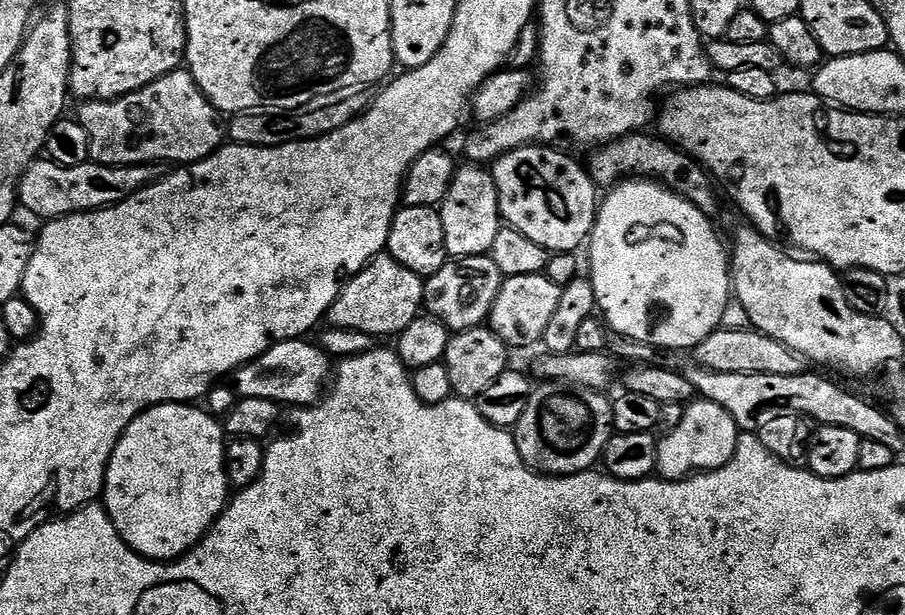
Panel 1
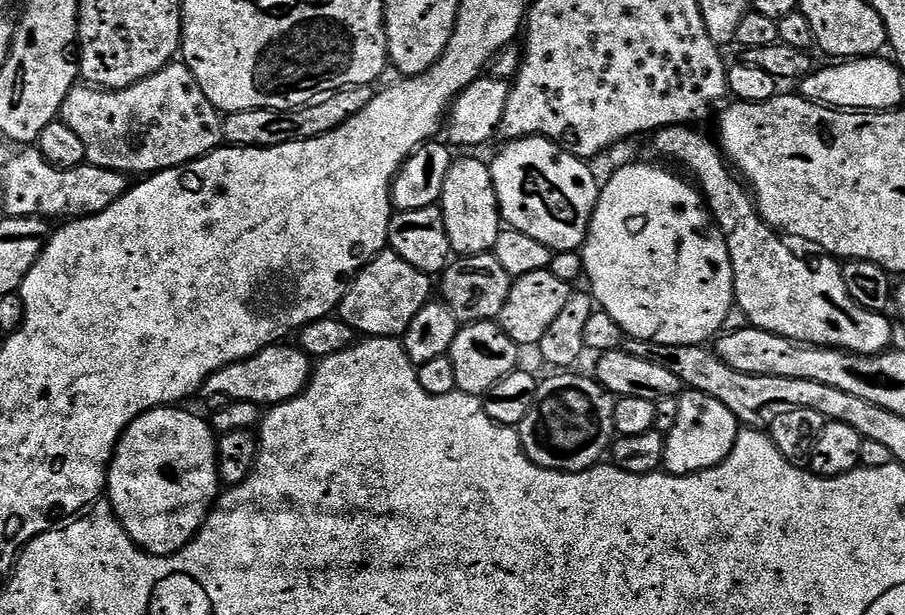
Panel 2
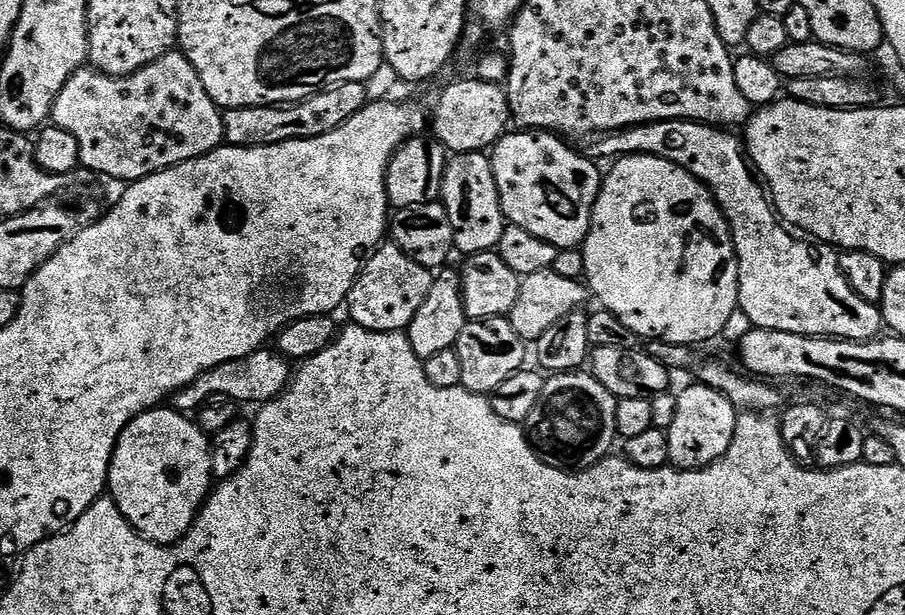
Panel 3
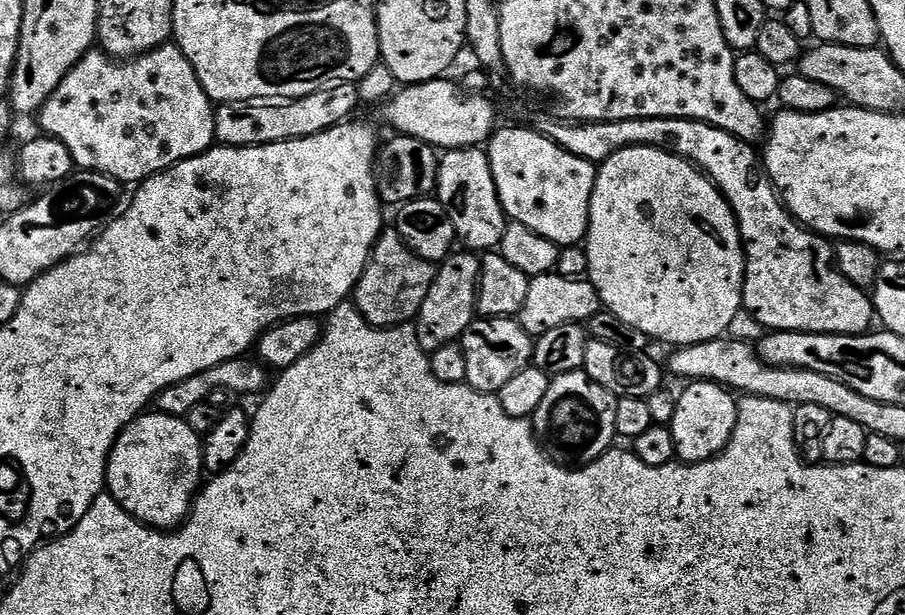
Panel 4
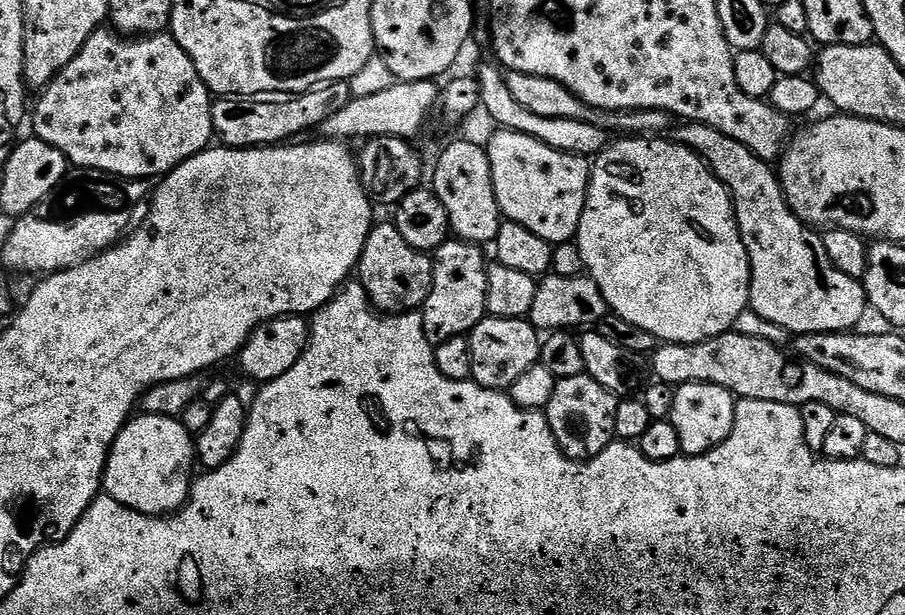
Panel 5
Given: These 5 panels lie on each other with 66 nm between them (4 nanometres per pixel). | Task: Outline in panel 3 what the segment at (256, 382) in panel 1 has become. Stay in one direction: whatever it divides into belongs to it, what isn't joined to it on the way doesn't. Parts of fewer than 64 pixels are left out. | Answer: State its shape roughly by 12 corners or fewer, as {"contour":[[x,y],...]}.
{"contour":[[279,352],[222,362],[172,393],[192,414],[214,394],[263,406],[293,375]]}

